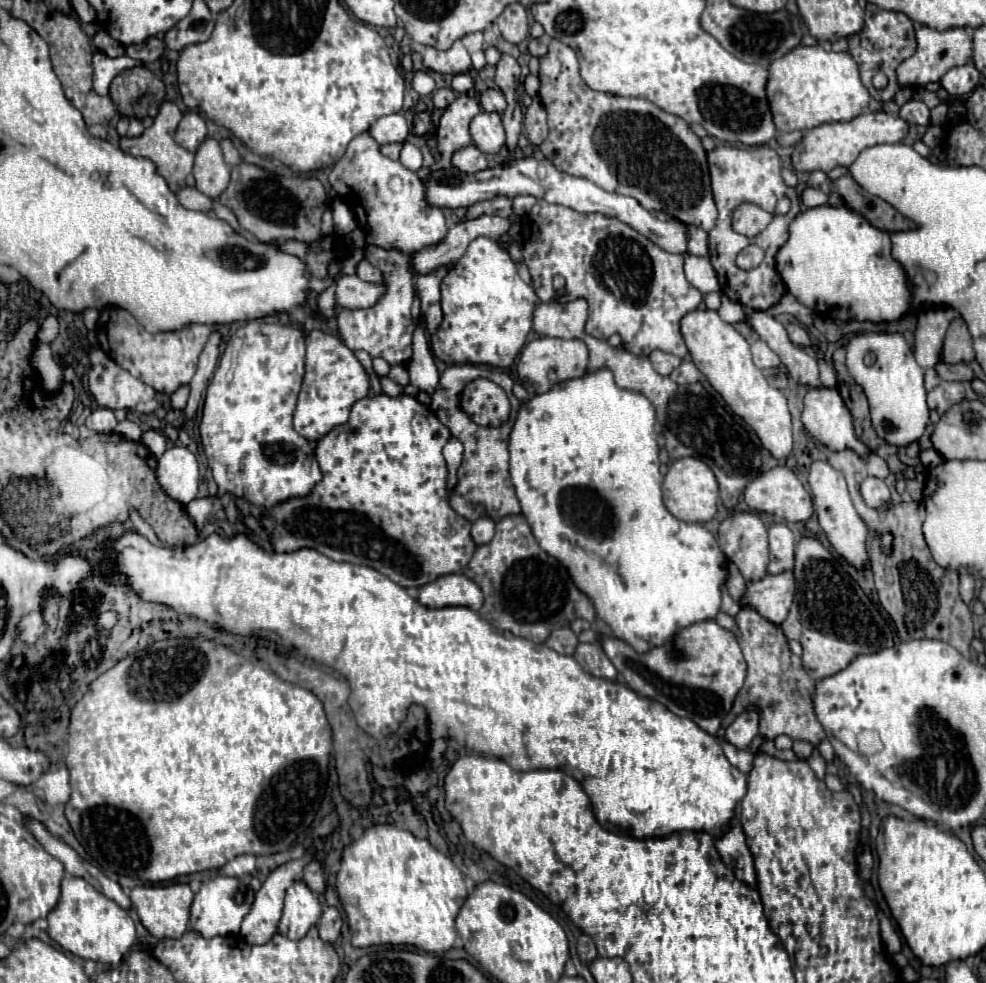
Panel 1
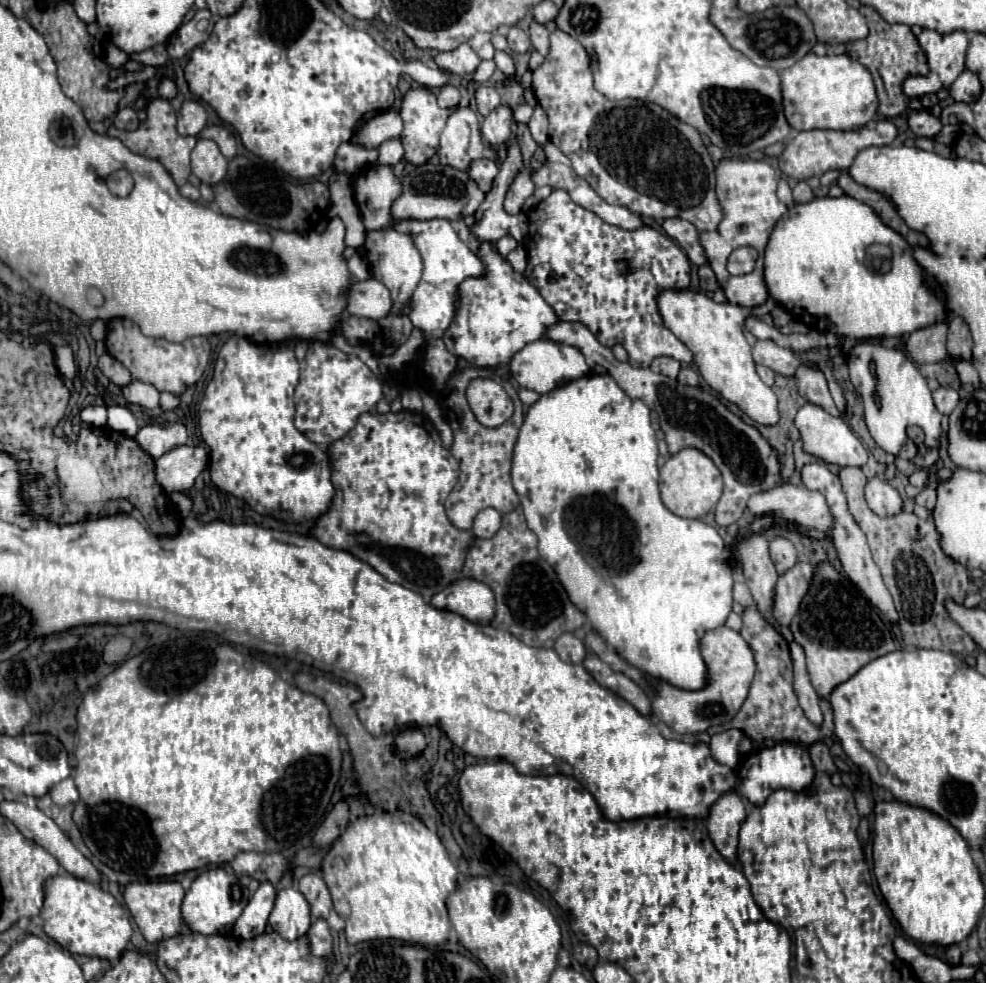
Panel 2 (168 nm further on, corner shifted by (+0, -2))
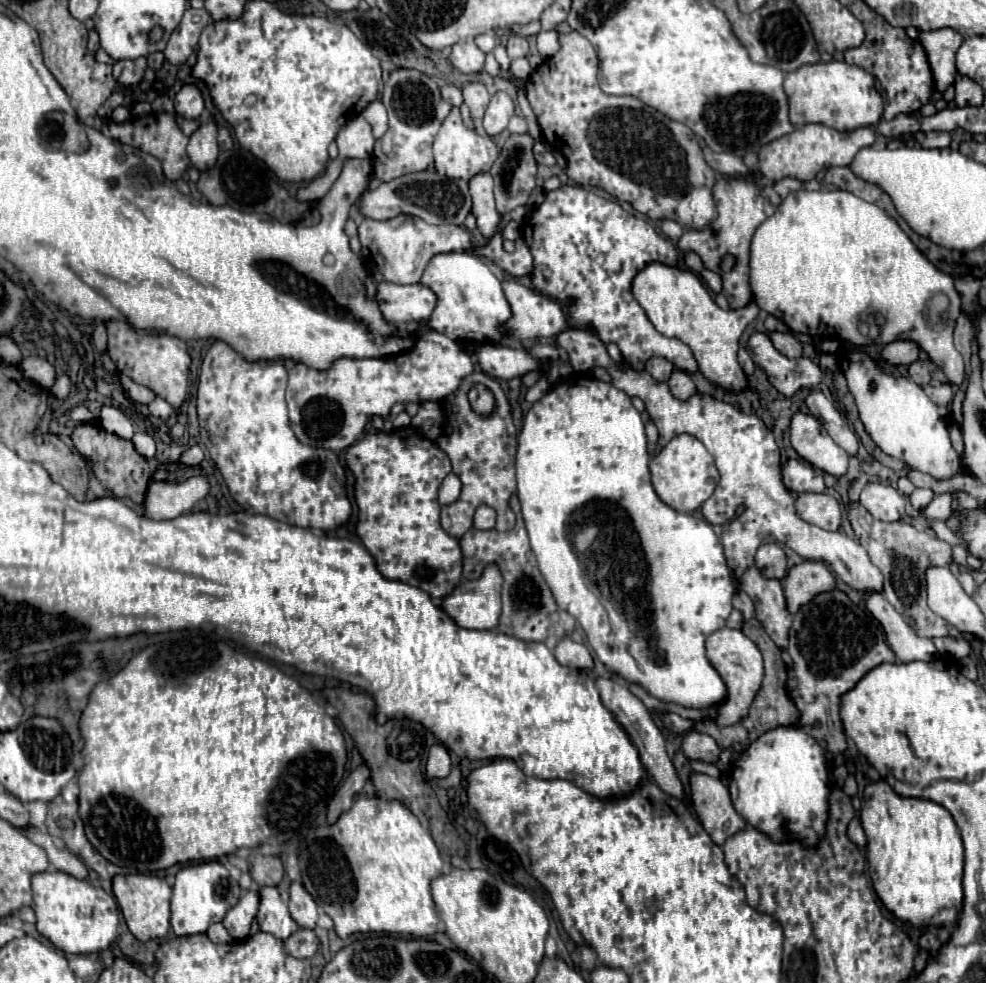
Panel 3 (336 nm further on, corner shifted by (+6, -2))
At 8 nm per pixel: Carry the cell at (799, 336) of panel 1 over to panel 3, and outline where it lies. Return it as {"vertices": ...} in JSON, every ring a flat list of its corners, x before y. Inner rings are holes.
{"vertices":[[771,332,769,338,771,338,773,346,781,354,785,354,787,358,799,358,801,356,801,342,795,340,793,334,789,334,789,332,787,334,783,334,783,332]]}

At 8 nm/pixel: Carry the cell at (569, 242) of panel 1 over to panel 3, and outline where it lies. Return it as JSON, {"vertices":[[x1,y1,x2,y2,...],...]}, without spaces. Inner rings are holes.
{"vertices":[[561,186,553,192,545,194,545,202,539,204,529,220,523,226,525,242,533,254,533,270,531,270,531,282,535,292,539,292,545,298,557,300,563,308,563,314,571,328,587,330,589,326,597,332,599,340,605,344,615,342,623,354,623,360,635,368,643,370,645,362,653,356,667,358,675,364,675,368,685,370,689,374,697,372,697,362,691,354,691,348,683,344,677,338,667,338,659,334,649,318,645,316,645,310,635,302,631,294,631,282,633,278,649,264,649,262,661,262,665,266,677,264,677,248,673,242,663,236,659,236,651,224,645,220,625,212,619,202,607,200,597,196,591,190,585,190,581,186]]}

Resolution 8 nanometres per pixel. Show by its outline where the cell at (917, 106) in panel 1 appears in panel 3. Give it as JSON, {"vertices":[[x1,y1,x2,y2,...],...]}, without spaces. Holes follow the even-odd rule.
{"vertices":[[917,132,913,138,923,146,923,148,947,148,951,142,949,132]]}

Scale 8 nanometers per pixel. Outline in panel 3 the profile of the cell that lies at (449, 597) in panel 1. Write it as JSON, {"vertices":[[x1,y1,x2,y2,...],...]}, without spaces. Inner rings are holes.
{"vertices":[[489,566,479,580,461,580,457,588,447,594,441,608,461,626,471,630,491,630,497,626,501,614,501,572]]}

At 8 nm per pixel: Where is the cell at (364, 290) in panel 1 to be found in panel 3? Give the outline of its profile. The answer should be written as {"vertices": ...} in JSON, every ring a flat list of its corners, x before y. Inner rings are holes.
{"vertices":[[381,282,377,284,373,300,379,304,383,318,395,326,411,320,427,320,435,306,435,294,421,284,397,286,391,282]]}

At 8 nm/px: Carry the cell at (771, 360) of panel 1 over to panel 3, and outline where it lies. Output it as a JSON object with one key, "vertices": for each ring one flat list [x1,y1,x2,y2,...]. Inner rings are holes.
{"vertices":[[753,334,749,338,749,354,757,366,761,366,769,382,783,394,793,396,801,388,815,388,821,382,821,370,809,358,787,358,775,350,767,334]]}

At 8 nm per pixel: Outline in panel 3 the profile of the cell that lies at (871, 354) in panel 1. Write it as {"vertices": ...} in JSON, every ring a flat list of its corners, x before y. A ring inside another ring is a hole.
{"vertices":[[849,350,841,360,841,370,867,434,885,454,935,478,949,478,961,470,959,454,953,450,947,434,949,410,933,404,919,384,903,376,893,378,865,350],[871,382,875,382,875,390,871,390]]}

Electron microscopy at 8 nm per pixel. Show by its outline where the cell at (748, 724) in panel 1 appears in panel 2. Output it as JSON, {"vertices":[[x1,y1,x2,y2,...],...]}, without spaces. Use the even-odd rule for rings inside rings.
{"vertices":[[725,730,715,736,711,736,711,756,717,762,723,762,725,766,735,768,737,766,737,744,743,738,743,732,739,730]]}

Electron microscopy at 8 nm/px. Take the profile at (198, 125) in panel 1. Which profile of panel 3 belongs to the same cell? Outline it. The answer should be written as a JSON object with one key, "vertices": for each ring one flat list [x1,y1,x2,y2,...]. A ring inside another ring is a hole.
{"vertices":[[183,86,175,96,175,112,181,118,195,120,203,112,203,96,197,86]]}

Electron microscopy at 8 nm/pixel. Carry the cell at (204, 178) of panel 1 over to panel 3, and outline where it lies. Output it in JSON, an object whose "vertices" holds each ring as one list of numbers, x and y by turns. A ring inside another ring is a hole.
{"vertices":[[213,122,199,126,199,130,191,134,187,154,189,154,191,164,199,172,215,166,219,150,217,150,217,126]]}

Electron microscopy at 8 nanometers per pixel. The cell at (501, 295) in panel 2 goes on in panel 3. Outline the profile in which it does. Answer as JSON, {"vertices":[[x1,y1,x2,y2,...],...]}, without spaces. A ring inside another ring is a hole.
{"vertices":[[507,276,503,282,503,292,505,292,505,298,511,306,511,318,507,322,503,322,503,330,509,338,513,340,519,340,519,342,525,342,529,338,553,338,557,336,561,330,567,328,567,322,565,322,565,316,561,312,561,306,549,298,541,298,539,294,535,294,531,288,519,284,515,278]]}

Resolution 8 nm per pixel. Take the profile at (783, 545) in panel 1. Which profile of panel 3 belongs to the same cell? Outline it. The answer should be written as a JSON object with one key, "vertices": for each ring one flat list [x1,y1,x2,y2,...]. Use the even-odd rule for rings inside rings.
{"vertices":[[775,542,761,544,757,554,755,554,755,566,767,576,767,578,777,578,781,580,787,572,787,556,783,548]]}

